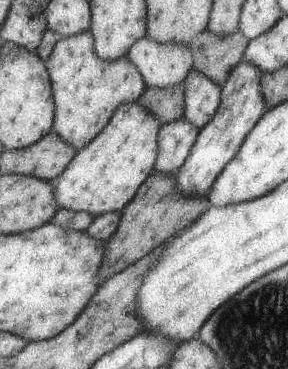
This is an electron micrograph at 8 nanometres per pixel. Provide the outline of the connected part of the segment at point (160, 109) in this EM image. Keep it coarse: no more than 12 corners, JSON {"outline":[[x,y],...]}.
{"outline":[[183,82],[147,87],[137,100],[161,124],[182,118]]}

